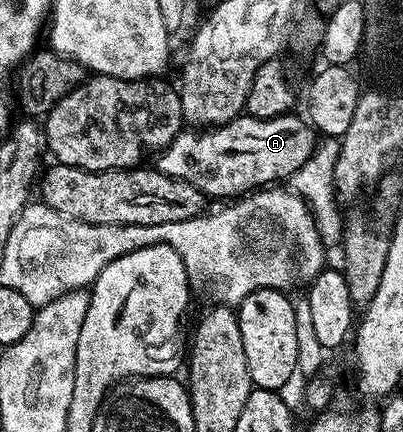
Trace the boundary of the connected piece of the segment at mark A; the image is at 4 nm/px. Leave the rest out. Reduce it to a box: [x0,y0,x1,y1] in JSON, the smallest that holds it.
[156,113,316,201]

